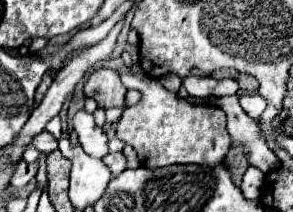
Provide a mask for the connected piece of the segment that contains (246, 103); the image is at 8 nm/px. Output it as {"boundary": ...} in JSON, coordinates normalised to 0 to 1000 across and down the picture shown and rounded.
{"boundary":[[[863,443],[863,453],[823,453],[823,500],[836,519],[836,538],[857,557],[857,566],[877,566],[891,547],[891,528],[904,519],[904,472],[884,453],[884,443]]]}

